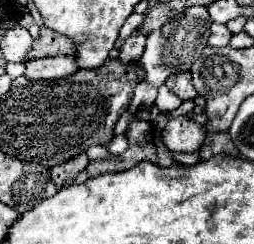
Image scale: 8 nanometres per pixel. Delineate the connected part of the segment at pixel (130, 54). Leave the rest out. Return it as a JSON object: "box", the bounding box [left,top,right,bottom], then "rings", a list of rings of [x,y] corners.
{"box":[119,32,145,64],"rings":[[[133,32],[125,44],[121,46],[121,52],[119,52],[119,60],[123,64],[133,64],[133,62],[139,62],[139,58],[143,56],[145,52],[145,36],[139,34],[139,32]]]}

